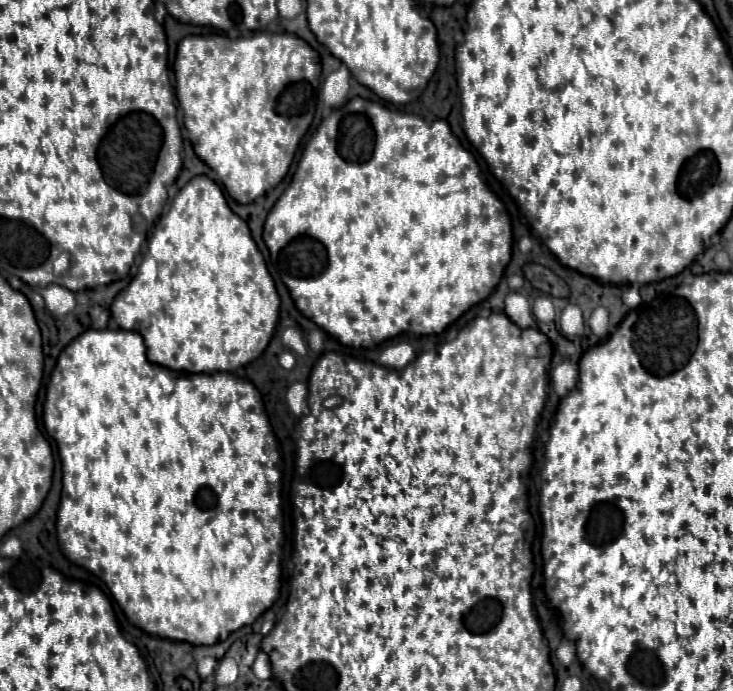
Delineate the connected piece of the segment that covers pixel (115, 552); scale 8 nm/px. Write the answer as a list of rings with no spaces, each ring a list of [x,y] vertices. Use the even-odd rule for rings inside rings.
[[[89,329],[89,331],[81,333],[77,339],[73,339],[61,351],[61,355],[57,359],[57,365],[55,365],[47,386],[45,405],[43,405],[43,423],[45,423],[47,433],[57,441],[61,463],[63,463],[63,493],[61,493],[61,505],[59,505],[59,511],[57,511],[57,539],[59,539],[59,547],[61,547],[61,551],[73,563],[89,569],[93,575],[97,575],[109,587],[113,599],[119,603],[119,607],[123,609],[123,613],[127,615],[127,619],[133,625],[141,627],[143,631],[147,631],[151,635],[167,637],[167,639],[173,639],[173,641],[187,641],[187,643],[193,643],[193,645],[215,645],[219,641],[225,641],[229,633],[241,629],[243,625],[253,623],[261,613],[265,613],[277,601],[279,591],[281,591],[281,565],[237,565],[237,541],[241,541],[241,537],[257,537],[257,521],[269,521],[269,505],[265,505],[265,501],[281,501],[281,455],[277,439],[273,435],[273,429],[271,429],[267,413],[265,413],[265,405],[263,405],[261,393],[255,389],[253,383],[249,383],[245,379],[239,379],[239,377],[235,377],[233,373],[227,373],[227,371],[217,371],[217,373],[211,373],[211,375],[205,375],[205,373],[177,373],[177,371],[161,367],[157,363],[151,363],[147,359],[147,349],[145,349],[143,337],[137,331],[125,331],[125,329],[95,331],[95,329]]]

